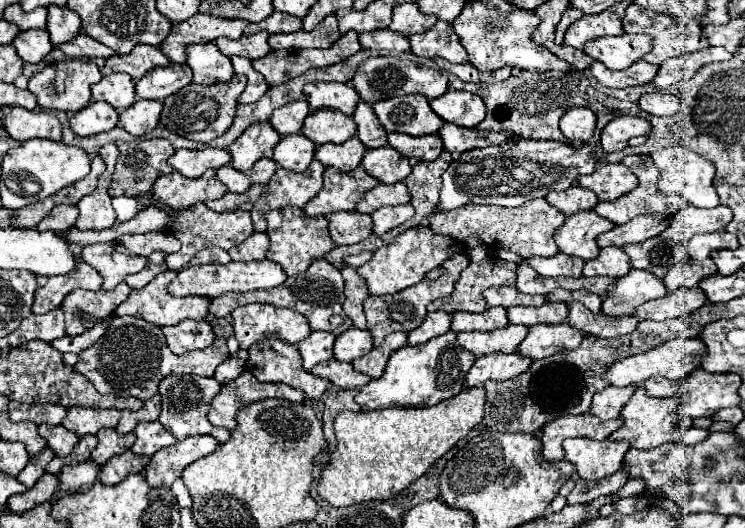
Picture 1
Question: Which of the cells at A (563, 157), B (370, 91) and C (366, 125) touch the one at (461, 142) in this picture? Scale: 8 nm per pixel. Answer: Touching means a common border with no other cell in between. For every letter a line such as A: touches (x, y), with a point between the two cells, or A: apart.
A: touches (488, 145)
B: apart
C: apart

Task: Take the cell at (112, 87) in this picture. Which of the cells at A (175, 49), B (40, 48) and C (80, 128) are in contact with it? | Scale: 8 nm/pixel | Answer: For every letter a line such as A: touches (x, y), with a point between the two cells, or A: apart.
A: apart
B: apart
C: touches (107, 103)

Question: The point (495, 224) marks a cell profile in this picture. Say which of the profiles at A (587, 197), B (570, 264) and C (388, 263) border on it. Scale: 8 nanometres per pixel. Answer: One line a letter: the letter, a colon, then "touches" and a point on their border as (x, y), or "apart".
A: touches (555, 207)
B: touches (542, 255)
C: touches (442, 234)

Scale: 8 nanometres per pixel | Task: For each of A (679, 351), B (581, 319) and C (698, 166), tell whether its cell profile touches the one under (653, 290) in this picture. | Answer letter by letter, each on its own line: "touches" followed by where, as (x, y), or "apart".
A: apart
B: touches (616, 316)
C: apart

